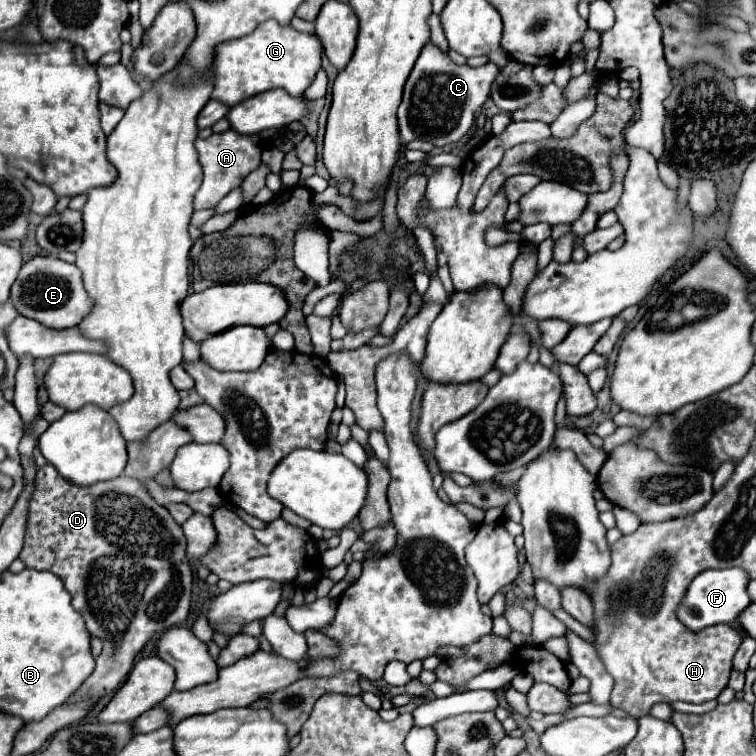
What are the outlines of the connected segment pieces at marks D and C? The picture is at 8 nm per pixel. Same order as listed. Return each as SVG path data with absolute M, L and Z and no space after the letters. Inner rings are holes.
M50 463L40 467L34 479L24 547L18 559L22 559L28 569L42 569L58 575L72 595L72 607L84 617L90 635L100 637L104 643L94 673L70 699L88 695L88 691L92 695L116 691L130 673L136 653L148 643L148 639L156 631L182 623L190 611L192 569L190 561L186 561L186 539L182 527L174 523L166 507L154 503L154 497L134 477L120 475L90 487L78 487L60 477Z
M426 43L404 85L404 97L398 107L400 139L408 143L418 139L418 133L428 131L426 139L436 147L446 147L448 143L458 141L460 133L456 127L474 125L474 111L480 111L484 101L490 97L490 89L498 73L500 73L500 67L492 61L480 67L456 65L438 47L434 47L432 43Z

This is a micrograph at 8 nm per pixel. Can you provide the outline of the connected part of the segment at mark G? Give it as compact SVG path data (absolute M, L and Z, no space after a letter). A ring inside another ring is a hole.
M268 19L258 25L254 33L216 47L212 97L228 107L276 87L284 89L288 95L302 97L320 71L320 59L322 41L318 41L314 33L302 33L290 25L284 27L278 21Z

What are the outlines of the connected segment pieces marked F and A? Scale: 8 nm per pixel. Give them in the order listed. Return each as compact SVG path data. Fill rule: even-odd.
M720 569L720 571L704 571L696 575L690 583L690 587L684 593L684 599L678 605L678 619L690 629L700 631L704 627L712 627L718 623L732 623L752 601L746 593L750 577L744 569Z
M228 129L224 133L212 133L208 139L198 139L196 149L200 155L200 165L204 169L204 181L194 195L194 209L212 209L224 195L240 187L244 177L260 165L262 143L258 136L238 135Z

